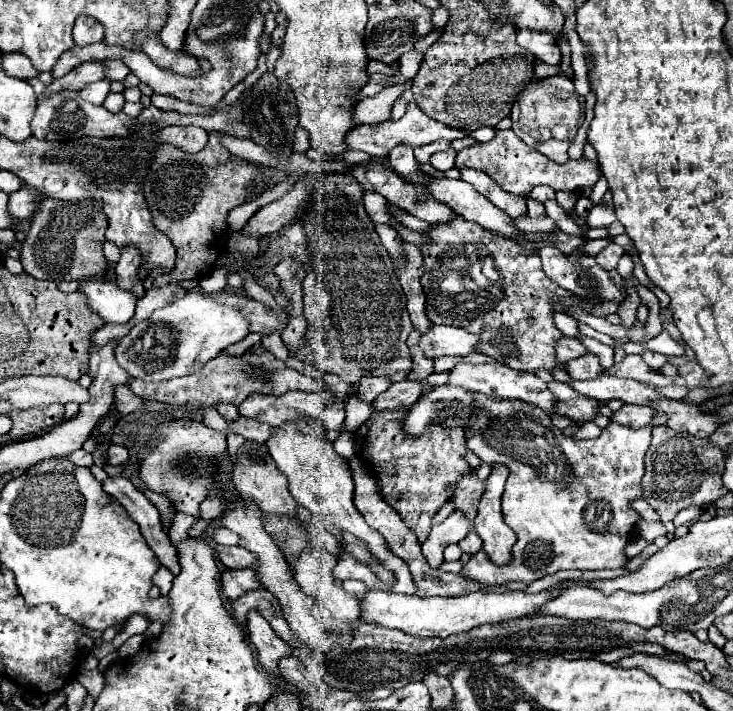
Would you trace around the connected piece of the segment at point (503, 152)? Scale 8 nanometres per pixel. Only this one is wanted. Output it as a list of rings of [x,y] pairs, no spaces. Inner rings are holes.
[[[513,129],[497,131],[495,139],[489,143],[481,143],[475,147],[467,147],[457,153],[455,167],[473,167],[485,171],[489,177],[493,177],[505,191],[515,195],[527,195],[537,185],[547,185],[555,191],[579,191],[583,187],[593,187],[599,179],[599,169],[589,159],[569,159],[563,165],[557,165],[555,161],[549,161],[549,157],[537,153],[537,149],[531,149],[525,145]]]

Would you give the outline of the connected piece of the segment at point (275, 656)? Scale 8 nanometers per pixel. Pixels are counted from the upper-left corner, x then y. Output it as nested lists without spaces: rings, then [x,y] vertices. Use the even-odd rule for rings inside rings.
[[[257,609],[249,611],[249,639],[257,649],[257,657],[263,665],[263,669],[267,673],[273,673],[279,677],[277,673],[277,661],[281,657],[291,655],[291,647],[287,647],[287,643],[283,643],[275,631],[271,629],[271,625],[261,617],[261,613]]]

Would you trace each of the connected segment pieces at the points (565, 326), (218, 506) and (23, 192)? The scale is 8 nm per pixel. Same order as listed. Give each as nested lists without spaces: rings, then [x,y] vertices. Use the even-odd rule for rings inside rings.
[[[561,312],[554,313],[554,323],[561,329],[561,333],[565,337],[577,337],[579,329],[577,329],[577,321],[572,316]]]
[[[210,496],[200,505],[202,519],[211,521],[217,519],[225,510],[225,499],[222,496]]]
[[[21,187],[19,191],[9,195],[9,213],[13,213],[13,217],[17,219],[31,219],[39,203],[41,203],[39,193],[35,193],[29,187]]]

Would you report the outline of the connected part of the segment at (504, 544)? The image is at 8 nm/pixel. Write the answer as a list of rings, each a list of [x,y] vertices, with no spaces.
[[[501,463],[493,465],[491,475],[487,477],[485,483],[485,493],[481,497],[477,517],[473,521],[477,535],[483,539],[483,551],[497,565],[505,565],[505,561],[509,561],[511,547],[515,545],[517,539],[515,533],[505,525],[501,513],[501,493],[507,477],[509,469],[505,465]]]

